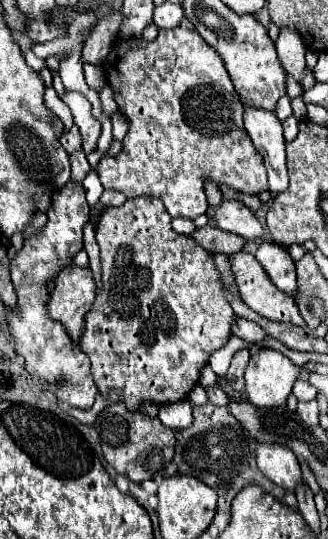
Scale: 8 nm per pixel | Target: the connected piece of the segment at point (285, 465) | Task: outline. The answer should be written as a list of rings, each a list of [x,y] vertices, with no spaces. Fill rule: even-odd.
[[[259,445],[257,447],[257,465],[273,483],[283,487],[285,491],[295,493],[301,481],[301,467],[291,449],[285,445]]]

